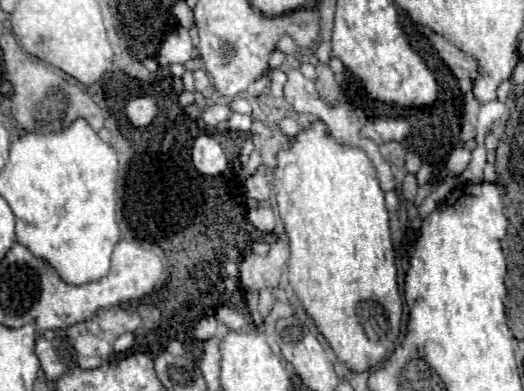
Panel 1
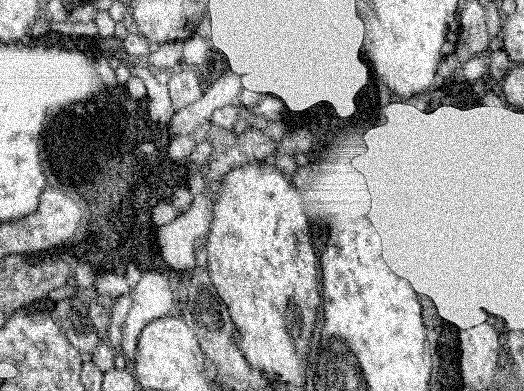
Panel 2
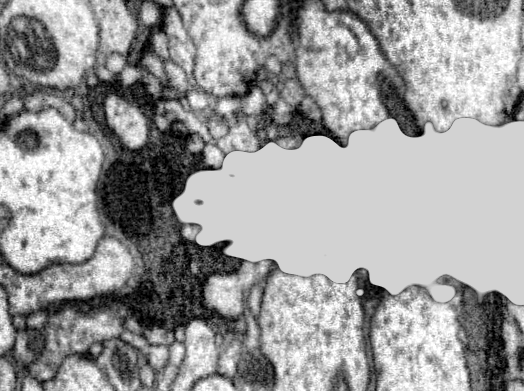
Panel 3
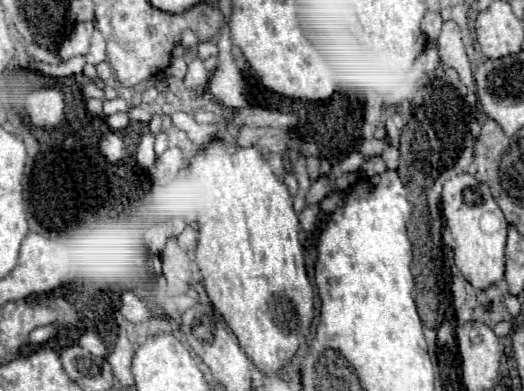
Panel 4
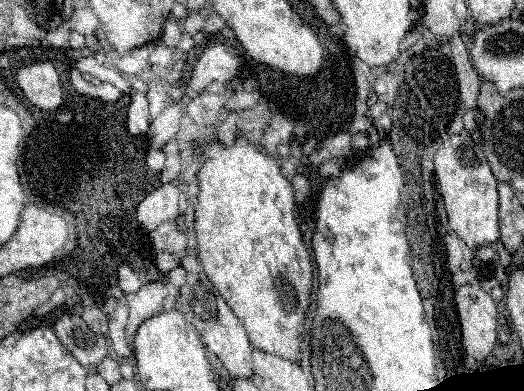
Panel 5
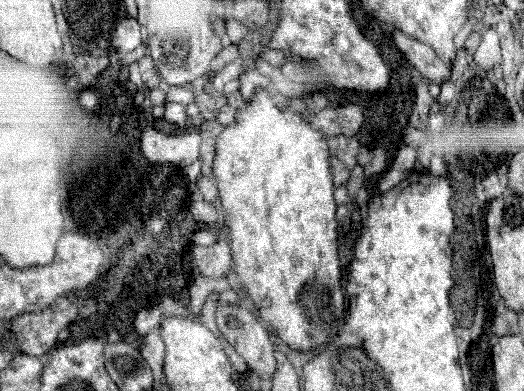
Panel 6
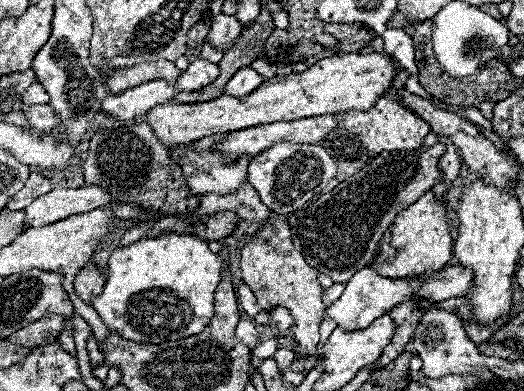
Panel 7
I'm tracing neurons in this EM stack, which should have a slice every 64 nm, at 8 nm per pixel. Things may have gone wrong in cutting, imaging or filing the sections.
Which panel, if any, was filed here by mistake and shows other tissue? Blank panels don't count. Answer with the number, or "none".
7

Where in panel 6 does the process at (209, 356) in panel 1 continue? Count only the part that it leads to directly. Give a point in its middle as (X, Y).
(153, 349)

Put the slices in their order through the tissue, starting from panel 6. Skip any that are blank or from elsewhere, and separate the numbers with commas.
6, 1, 4, 5, 2, 3

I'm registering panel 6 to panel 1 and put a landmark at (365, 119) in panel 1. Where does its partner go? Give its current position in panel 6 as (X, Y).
(313, 111)

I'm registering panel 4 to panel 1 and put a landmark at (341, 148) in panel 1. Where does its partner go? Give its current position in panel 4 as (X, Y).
(244, 137)

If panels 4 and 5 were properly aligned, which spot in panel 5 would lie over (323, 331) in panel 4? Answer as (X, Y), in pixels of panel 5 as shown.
(319, 298)

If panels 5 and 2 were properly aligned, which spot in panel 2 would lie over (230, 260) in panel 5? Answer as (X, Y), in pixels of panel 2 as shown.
(237, 265)

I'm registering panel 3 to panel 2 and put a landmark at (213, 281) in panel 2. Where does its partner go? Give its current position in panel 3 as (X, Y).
(261, 337)

